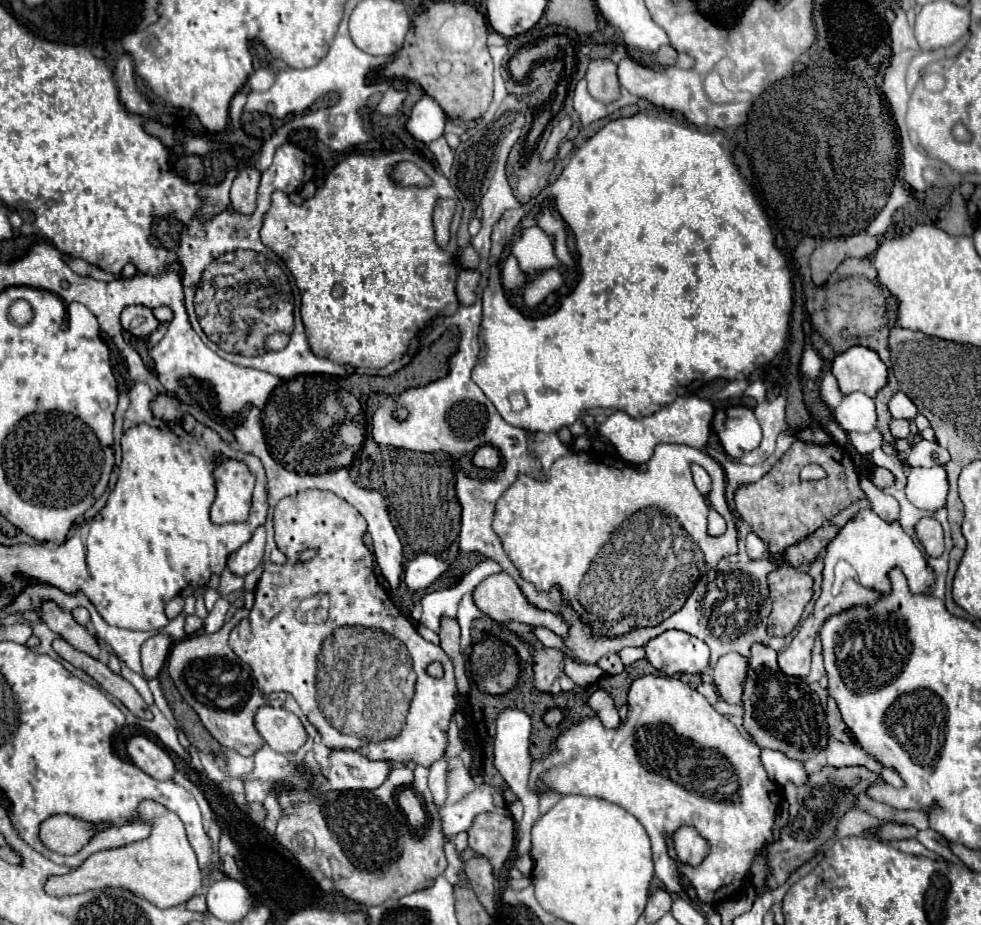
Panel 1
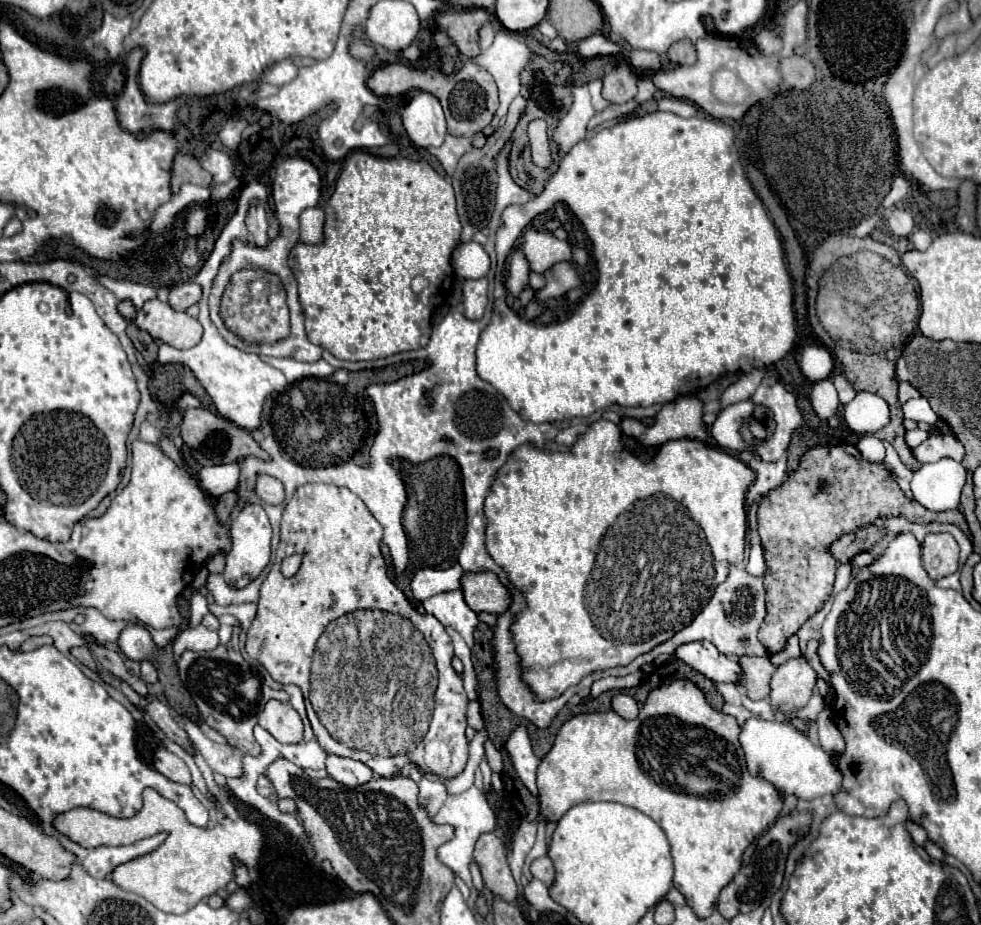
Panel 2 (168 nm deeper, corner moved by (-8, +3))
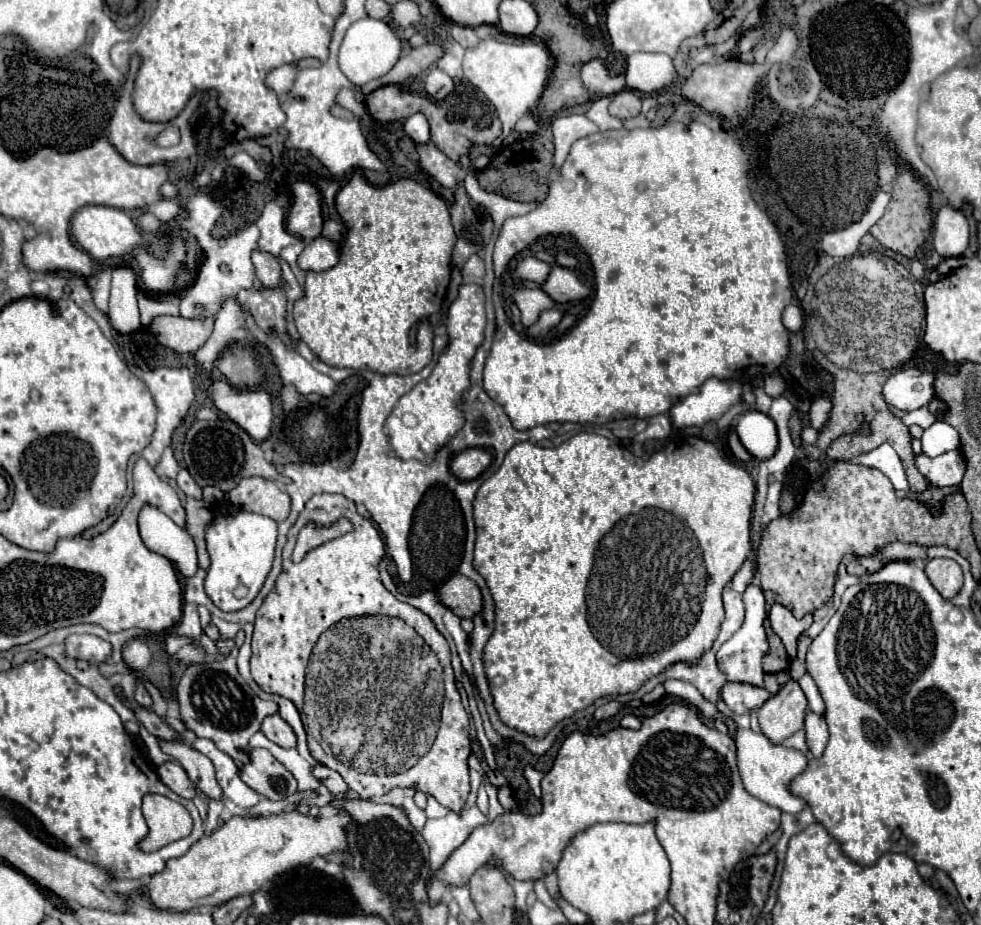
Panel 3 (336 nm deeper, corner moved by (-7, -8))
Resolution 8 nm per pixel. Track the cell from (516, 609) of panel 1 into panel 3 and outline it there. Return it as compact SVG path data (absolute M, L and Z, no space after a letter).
M464 575L450 577L440 589L440 599L458 617L472 619L474 615L482 613L484 609L484 599L482 599L478 585Z

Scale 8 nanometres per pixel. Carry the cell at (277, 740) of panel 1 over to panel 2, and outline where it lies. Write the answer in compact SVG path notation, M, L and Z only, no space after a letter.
M269 700L259 716L259 726L271 732L271 736L279 742L297 744L303 740L303 722L299 714L285 702Z

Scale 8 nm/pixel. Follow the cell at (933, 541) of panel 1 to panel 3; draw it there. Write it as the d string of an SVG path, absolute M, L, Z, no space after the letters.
M944 557L930 559L926 563L926 575L928 575L930 583L934 585L934 589L944 599L954 597L960 591L962 581L964 581L960 565L954 559L944 559Z

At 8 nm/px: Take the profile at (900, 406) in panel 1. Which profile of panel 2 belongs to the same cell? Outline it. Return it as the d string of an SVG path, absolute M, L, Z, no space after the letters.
M899 382L899 402L901 404L905 404L907 400L911 400L911 398L919 398L921 394L911 386L911 384L907 384L907 382Z

